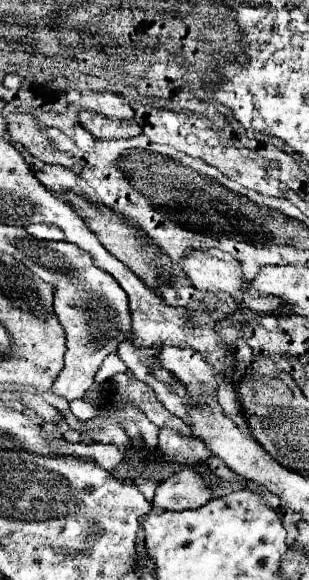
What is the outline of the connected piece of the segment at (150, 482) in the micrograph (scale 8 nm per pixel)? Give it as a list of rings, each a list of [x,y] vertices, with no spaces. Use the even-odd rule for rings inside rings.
[[[136,477],[136,487],[144,493],[144,497],[146,497],[148,501],[152,501],[156,485],[158,485],[158,481],[152,479],[152,477]]]

